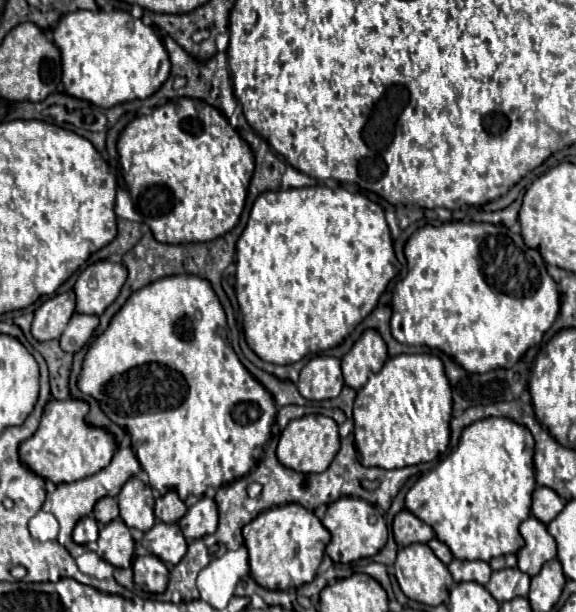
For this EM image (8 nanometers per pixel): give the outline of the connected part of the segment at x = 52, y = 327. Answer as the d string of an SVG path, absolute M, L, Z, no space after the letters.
M64 292L48 298L34 314L32 336L40 342L60 338L76 308L76 294Z

